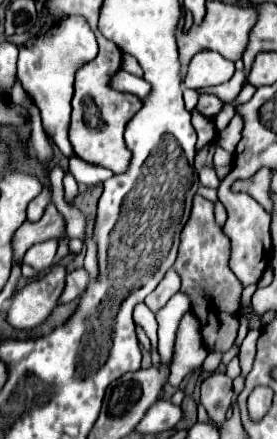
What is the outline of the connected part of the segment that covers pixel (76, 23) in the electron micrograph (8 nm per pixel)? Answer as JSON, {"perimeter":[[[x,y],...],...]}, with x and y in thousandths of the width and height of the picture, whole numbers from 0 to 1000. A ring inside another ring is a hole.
{"perimeter":[[[256,36],[199,55],[155,91],[126,91],[112,105],[69,114],[61,178],[76,182],[90,210],[148,251],[155,292],[188,314],[227,355],[256,360],[264,337],[245,317],[249,264],[256,264],[256,223],[264,223],[264,173],[300,141],[321,141],[350,123],[350,91],[314,50],[285,36]]]}

